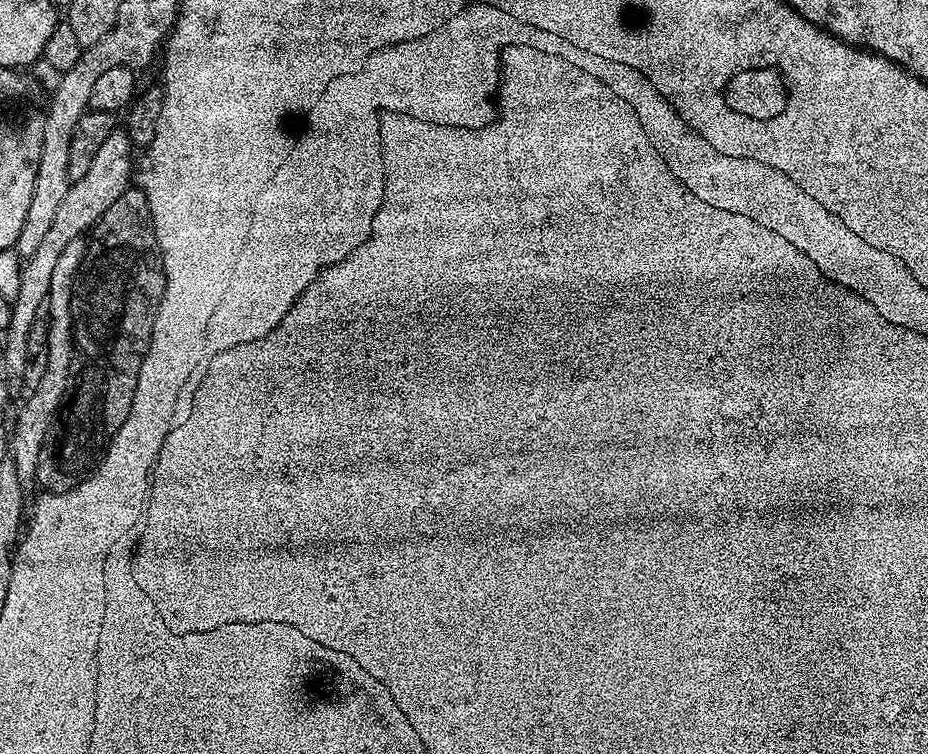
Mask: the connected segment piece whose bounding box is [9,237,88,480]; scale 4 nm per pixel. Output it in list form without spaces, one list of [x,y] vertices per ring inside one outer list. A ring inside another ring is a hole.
[[[80,237],[78,239],[74,239],[73,241],[71,241],[69,245],[66,246],[66,249],[62,250],[61,257],[58,258],[57,265],[54,266],[53,277],[50,278],[50,290],[48,291],[48,299],[46,301],[46,320],[48,316],[48,328],[46,330],[46,344],[48,348],[46,350],[46,362],[44,364],[44,370],[36,384],[36,388],[34,392],[25,400],[24,404],[21,406],[18,412],[18,416],[16,418],[16,422],[14,426],[12,425],[11,430],[10,430],[11,446],[9,448],[9,459],[10,459],[10,462],[15,466],[15,469],[18,470],[18,474],[22,480],[35,477],[37,468],[38,468],[38,462],[41,461],[41,450],[44,449],[44,443],[48,438],[48,432],[52,428],[52,423],[55,420],[55,416],[57,412],[60,411],[60,407],[64,403],[65,394],[70,390],[70,385],[72,382],[72,373],[74,370],[74,364],[72,368],[72,362],[74,358],[76,359],[76,347],[75,347],[75,335],[74,335],[74,322],[76,319],[76,312],[73,308],[73,304],[76,297],[74,295],[74,290],[75,290],[76,282],[78,281],[81,275],[83,260],[87,254],[87,245],[88,245],[88,242],[85,237]]]

